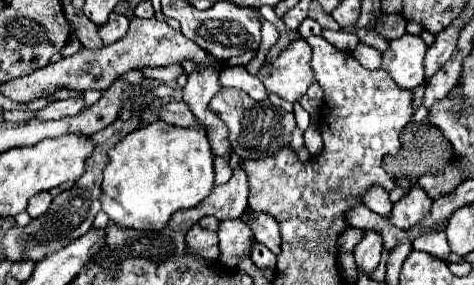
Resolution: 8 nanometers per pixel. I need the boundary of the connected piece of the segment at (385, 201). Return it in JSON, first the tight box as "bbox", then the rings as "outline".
{"bbox":[361,184,393,216],"outline":[[[377,184],[371,186],[369,190],[365,190],[365,194],[361,196],[361,202],[381,216],[389,216],[391,208],[393,208],[393,204],[387,196],[387,190],[383,186],[377,186]]]}

